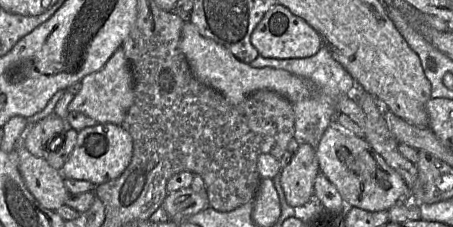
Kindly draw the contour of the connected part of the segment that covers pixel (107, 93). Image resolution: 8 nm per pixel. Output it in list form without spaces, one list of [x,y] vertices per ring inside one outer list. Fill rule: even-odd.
[[[119,48],[99,71],[88,74],[81,80],[81,89],[68,105],[69,112],[81,112],[98,123],[122,125],[127,111],[134,102],[134,79],[129,61]]]

